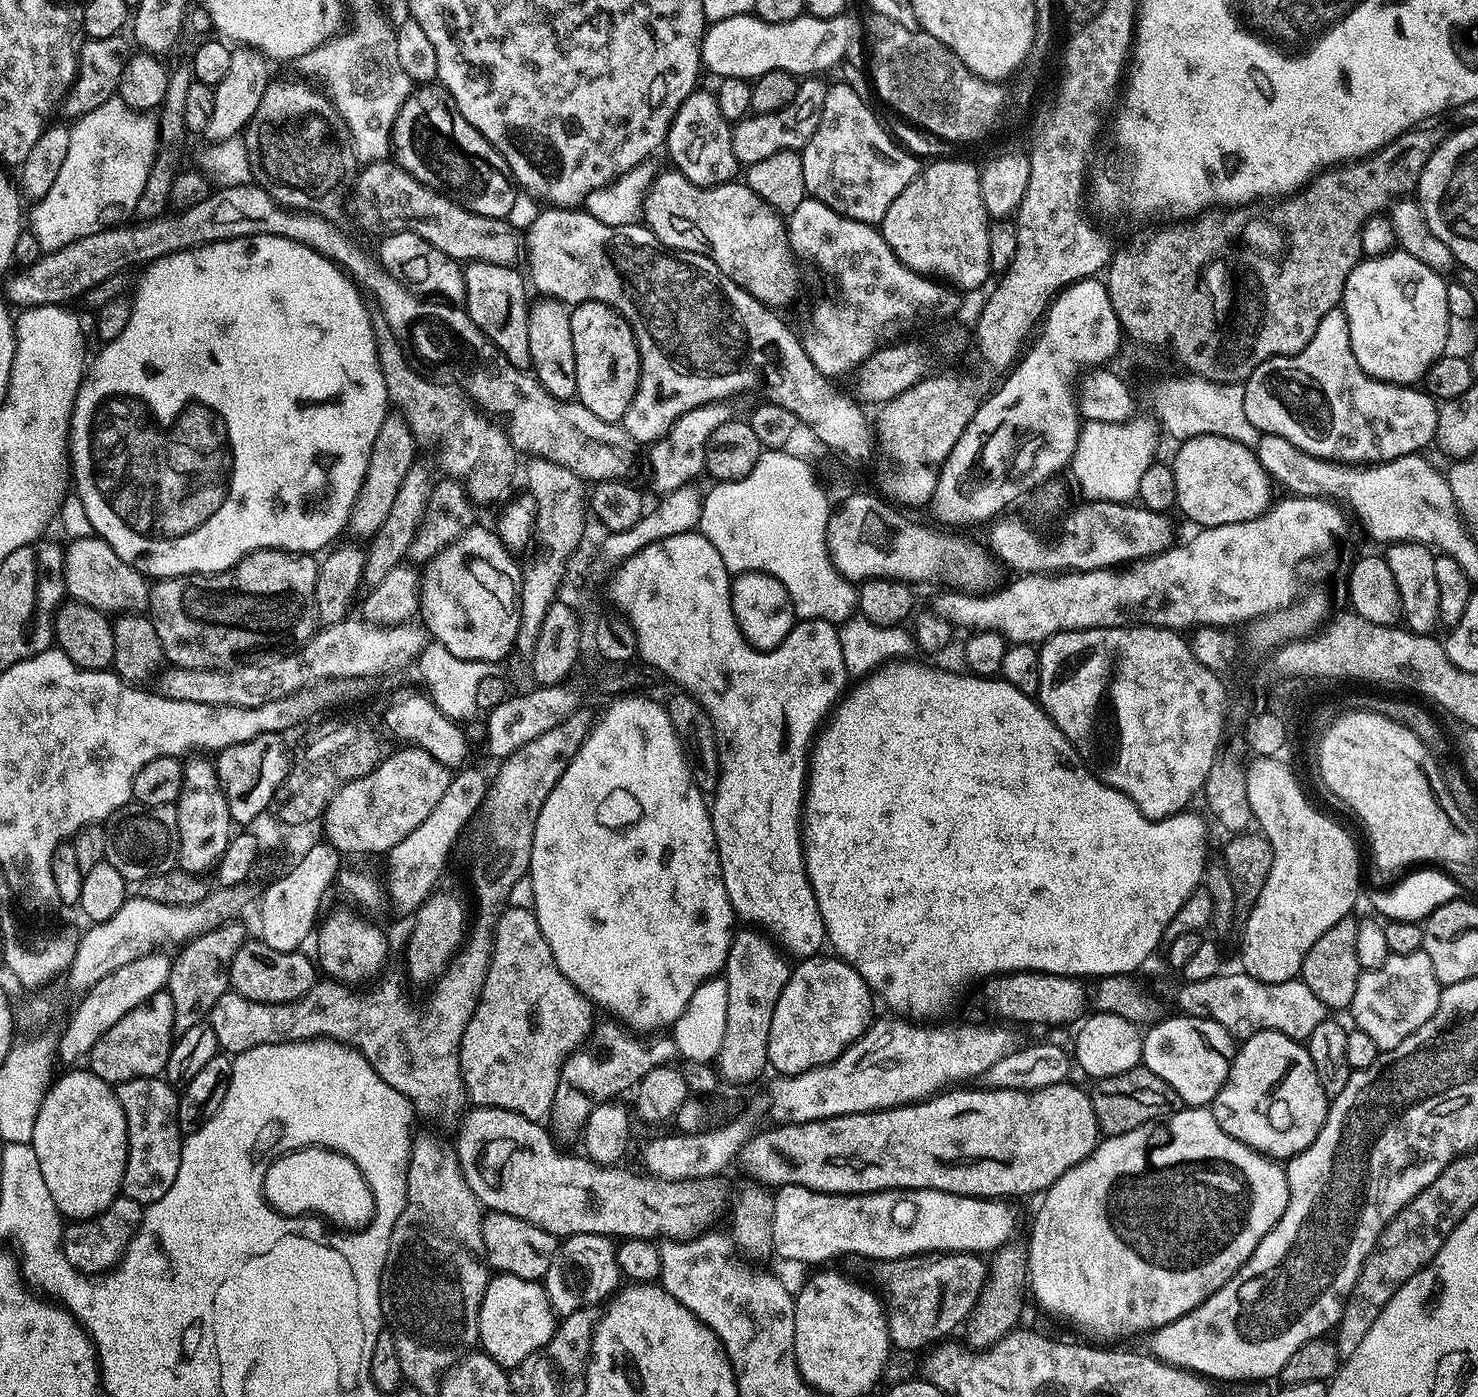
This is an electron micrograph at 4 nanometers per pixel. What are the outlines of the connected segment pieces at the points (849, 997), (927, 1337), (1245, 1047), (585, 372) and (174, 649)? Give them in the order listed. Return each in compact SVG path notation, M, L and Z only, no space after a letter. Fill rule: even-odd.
M824 954L801 959L797 963L800 965L789 971L786 986L782 986L782 994L778 994L778 1006L774 1006L774 1019L770 1021L768 1063L771 1071L780 1076L797 1076L811 1068L821 1068L834 1062L858 1037L864 1035L874 1019L874 993L868 983L845 960L831 959L827 960Z
M925 1252L897 1260L873 1260L867 1266L871 1287L878 1293L888 1317L891 1347L904 1352L927 1349L951 1337L948 1335L955 1328L957 1331L974 1310L988 1277L987 1263L970 1252Z
M1259 1032L1237 1047L1230 1074L1212 1099L1210 1111L1230 1138L1238 1138L1255 1152L1284 1162L1318 1138L1329 1103L1307 1047L1281 1032Z
M587 300L571 309L570 338L574 338L574 366L576 367L576 396L579 403L598 414L602 422L623 421L626 410L638 390L640 355L632 327L615 308L602 302Z
M259 548L257 552L250 552L247 556L242 557L239 562L236 563L232 568L227 568L221 572L196 572L192 576L165 576L163 578L157 579L155 583L151 585L150 591L148 593L148 607L146 609L147 615L152 621L154 630L158 634L158 638L162 642L162 650L164 651L165 661L169 665L178 667L178 668L193 668L194 670L210 670L211 668L227 668L233 663L232 660L235 658L239 652L248 652L251 648L264 648L267 644L288 644L284 646L299 646L304 643L304 641L309 640L314 633L318 630L318 621L316 619L316 603L314 602L314 586L316 585L316 570L318 567L318 560L315 555L309 554L307 552L284 552L281 548Z

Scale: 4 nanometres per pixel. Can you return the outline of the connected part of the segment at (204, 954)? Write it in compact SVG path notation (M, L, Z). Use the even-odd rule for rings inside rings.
M236 923L223 924L193 937L183 945L184 950L177 957L173 957L166 991L174 1003L174 1038L181 1037L191 1027L203 1023L212 1011L214 1003L229 989L228 967L232 964L233 955L248 938L245 928Z

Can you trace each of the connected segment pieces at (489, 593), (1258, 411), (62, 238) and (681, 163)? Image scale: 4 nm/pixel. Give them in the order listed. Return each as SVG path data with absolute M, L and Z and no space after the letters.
M473 526L464 531L456 540L445 546L432 560L423 565L420 577L420 606L418 609L419 619L424 619L423 627L426 629L427 635L436 639L435 643L439 647L445 648L450 654L454 654L454 658L459 660L479 660L482 664L496 664L504 660L508 656L508 651L513 651L516 635L518 634L518 626L520 625L520 586L522 579L521 565L516 565L516 560L511 551L504 547L499 535L491 527L479 528Z
M1340 306L1330 310L1330 314L1326 314L1326 318L1322 318L1314 338L1310 338L1310 342L1301 352L1295 352L1293 356L1275 356L1266 362L1262 362L1262 366L1258 366L1254 370L1254 374L1250 374L1248 379L1244 381L1243 388L1245 390L1246 415L1250 418L1251 425L1256 427L1260 433L1286 438L1286 441L1293 443L1298 449L1319 459L1336 461L1339 464L1346 465L1381 464L1384 461L1402 458L1404 455L1423 453L1425 451L1423 448L1427 444L1431 445L1436 439L1436 427L1438 426L1438 414L1440 413L1437 401L1419 387L1388 384L1385 380L1376 380L1373 376L1367 376L1354 358L1354 350L1350 346L1350 326L1344 309Z
M113 98L79 117L73 123L76 125L71 125L70 150L66 150L62 170L58 170L54 186L50 186L44 197L31 205L30 231L38 238L45 253L56 252L78 238L86 238L90 234L98 234L107 228L117 227L121 222L128 220L124 212L130 217L133 215L138 203L136 192L142 194L147 176L151 172L148 160L155 163L158 157L158 154L152 151L152 122L155 118L157 118L155 115L137 112L136 109L126 106L126 102Z
M711 91L691 92L678 106L678 114L672 119L666 141L666 153L673 160L675 171L681 172L694 186L713 188L719 184L731 184L737 179L738 165L732 146L732 124L722 116L718 102Z

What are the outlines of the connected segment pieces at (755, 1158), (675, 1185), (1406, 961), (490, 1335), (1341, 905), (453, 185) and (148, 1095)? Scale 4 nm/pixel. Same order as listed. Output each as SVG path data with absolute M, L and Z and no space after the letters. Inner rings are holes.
M1072 1082L1046 1086L1037 1092L1022 1090L1002 1090L1001 1088L985 1088L964 1086L961 1092L944 1090L939 1094L914 1104L904 1104L900 1108L882 1108L879 1112L855 1112L845 1116L831 1116L825 1120L811 1120L805 1124L776 1124L765 1132L749 1135L740 1147L738 1163L740 1168L749 1176L749 1181L760 1186L775 1190L782 1186L806 1186L815 1192L831 1192L833 1194L863 1194L866 1192L887 1192L902 1188L933 1188L943 1192L953 1192L955 1196L978 1196L981 1198L1009 1198L1008 1196L1028 1196L1031 1192L1043 1193L1066 1170L1078 1166L1096 1149L1102 1133L1094 1118L1092 1097L1087 1091L1075 1088Z
M473 1107L461 1119L456 1134L456 1159L481 1205L493 1212L514 1214L514 1218L522 1218L557 1238L598 1234L651 1241L661 1236L659 1239L664 1242L687 1242L705 1235L724 1208L723 1179L658 1180L651 1174L635 1176L624 1166L594 1164L580 1154L560 1156L551 1131L543 1123L527 1120L522 1114L514 1114L505 1108Z
M1421 950L1414 954L1398 954L1397 956L1390 954L1386 958L1386 962L1382 962L1382 966L1361 971L1350 1009L1353 1020L1351 1023L1366 1034L1370 1034L1370 1038L1374 1038L1374 1042L1380 1047L1381 1052L1389 1052L1394 1050L1394 1046L1398 1046L1398 1042L1402 1042L1410 1034L1414 1034L1414 1030L1418 1030L1418 1026L1426 1026L1426 1022L1440 1005L1441 987L1434 974L1434 966L1424 951Z
M496 1274L489 1279L482 1298L479 1347L494 1358L494 1362L508 1370L521 1359L522 1354L545 1348L552 1341L557 1323L557 1313L552 1311L543 1283Z
M1264 792L1257 800L1255 797L1254 820L1255 823L1256 820L1260 823L1259 831L1268 839L1272 847L1272 865L1270 866L1270 874L1266 878L1266 886L1262 886L1262 894L1258 894L1258 902L1254 902L1250 914L1243 917L1244 941L1240 944L1240 960L1244 963L1242 968L1247 975L1267 984L1277 984L1297 979L1302 962L1306 958L1306 950L1310 950L1310 946L1314 946L1314 942L1318 942L1318 938L1322 938L1322 934L1326 934L1326 930L1330 930L1330 926L1334 926L1334 922L1345 919L1351 913L1348 911L1355 906L1356 895L1360 892L1360 852L1356 849L1351 834L1338 821L1323 816L1300 792Z
M439 83L413 87L402 110L398 110L398 118L392 127L391 151L394 153L395 163L405 168L414 179L448 196L467 212L502 220L509 215L508 207L516 200L515 192L518 192L518 188L509 173L508 163L484 135L474 130L474 126L470 126L466 118L462 118L454 98L450 98L448 91L440 87Z
M151 1076L122 1082L115 1085L115 1089L118 1102L122 1106L122 1114L126 1118L126 1130L128 1131L128 1161L124 1171L122 1192L123 1195L134 1198L134 1202L147 1206L158 1202L158 1198L162 1198L162 1194L166 1194L166 1190L170 1190L174 1178L178 1178L182 1143L182 1133L178 1122L180 1098L177 1089L169 1084L167 1079Z

